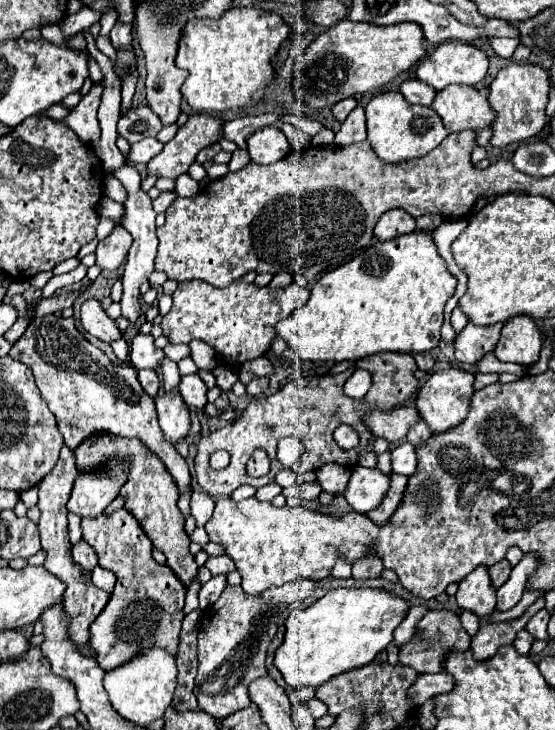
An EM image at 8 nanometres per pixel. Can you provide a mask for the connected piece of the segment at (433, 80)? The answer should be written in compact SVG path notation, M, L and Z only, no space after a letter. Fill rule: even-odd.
M444 42L420 62L416 76L432 88L444 90L450 84L476 86L486 72L486 52L464 42Z

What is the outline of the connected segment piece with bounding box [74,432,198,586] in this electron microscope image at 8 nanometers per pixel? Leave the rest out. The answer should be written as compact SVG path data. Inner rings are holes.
M94 432L74 450L74 456L76 456L76 468L80 472L96 472L96 470L104 468L110 458L128 462L126 482L120 488L118 496L122 496L126 500L124 508L140 522L142 530L146 532L146 536L150 536L152 544L160 552L166 554L166 558L168 558L166 564L176 572L176 576L180 576L180 580L186 582L186 586L190 586L194 574L198 572L198 566L194 562L194 556L188 550L190 538L184 532L184 518L176 506L180 492L178 492L170 472L164 468L164 462L154 452L150 452L142 440L124 438L124 436L118 436L112 432Z

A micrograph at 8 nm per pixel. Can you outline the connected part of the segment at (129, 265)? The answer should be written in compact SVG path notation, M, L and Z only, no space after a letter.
M124 164L124 168L120 168L120 172L116 172L116 178L124 184L124 188L128 190L128 200L124 202L126 208L126 218L124 218L124 228L132 234L134 242L130 246L130 252L126 256L126 268L124 268L124 276L122 276L122 286L124 286L124 294L120 300L122 306L122 316L130 320L130 324L136 324L144 310L142 310L142 302L140 302L140 284L148 282L148 276L154 272L154 258L156 258L156 248L158 248L158 238L156 238L156 212L152 208L150 198L144 198L146 192L140 190L140 174L136 172L134 166Z

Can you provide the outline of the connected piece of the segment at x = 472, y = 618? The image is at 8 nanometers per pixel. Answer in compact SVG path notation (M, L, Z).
M462 610L460 620L468 634L470 634L471 637L474 636L479 628L479 617L473 612Z

